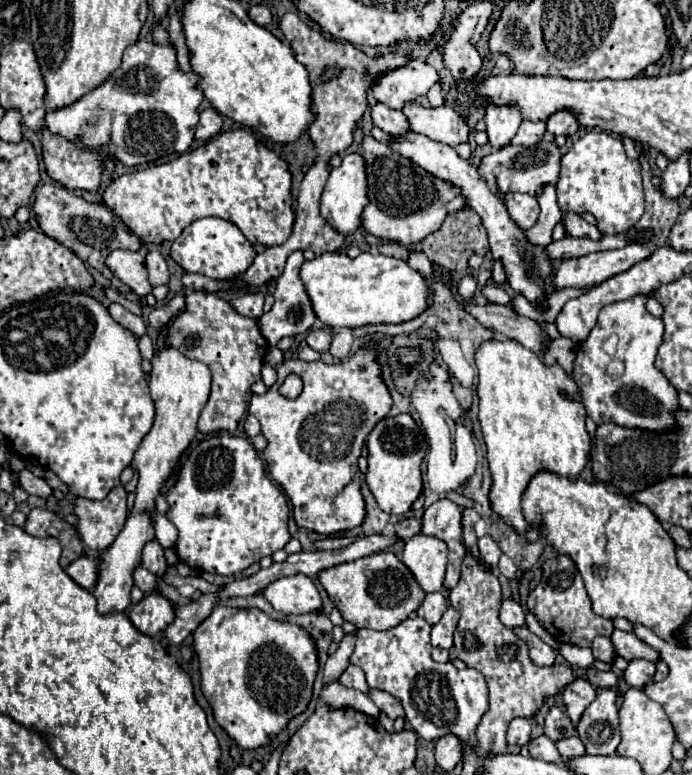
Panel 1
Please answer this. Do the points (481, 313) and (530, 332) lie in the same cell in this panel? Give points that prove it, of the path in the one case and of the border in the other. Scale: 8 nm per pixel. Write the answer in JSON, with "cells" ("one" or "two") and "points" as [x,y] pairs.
{"cells":"one","points":[[505,329]]}

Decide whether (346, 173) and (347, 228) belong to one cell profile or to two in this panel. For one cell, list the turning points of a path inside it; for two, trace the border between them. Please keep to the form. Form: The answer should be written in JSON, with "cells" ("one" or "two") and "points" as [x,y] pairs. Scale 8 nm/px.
{"cells":"one","points":[[350,201]]}

